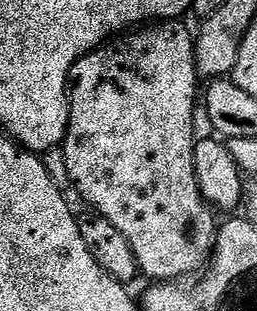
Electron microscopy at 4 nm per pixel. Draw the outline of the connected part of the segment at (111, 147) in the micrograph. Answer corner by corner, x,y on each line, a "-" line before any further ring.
161,20
158,22
148,23
146,26
136,27
134,30
128,31
126,34
120,35
118,38
104,43
89,55
82,56
81,59
71,67
71,75
69,77
71,113
69,114
67,136
61,145
61,151
65,154
65,166
69,166
69,178
71,179
71,184
73,185
73,188
76,188
76,190
79,191
80,198
83,199
89,207
96,208
96,210
91,210
98,213
102,219
113,222
113,226
117,226
117,230
121,230
121,234
125,234
125,239
129,242
129,246
135,255
135,261
139,267
139,272
142,273
142,275
147,275
149,278
148,281
151,282
179,282
184,279
182,276
187,276
190,272
196,271
195,273
198,273
200,269
208,263
209,257
215,246
215,234
217,231
217,219
215,220
216,213
213,211
211,205
207,203
205,197
201,194
199,183
197,182
197,174
195,173
195,141
197,139
197,133
195,133
195,91
198,90
199,84
201,88
201,77
199,72
195,69
195,36
193,35
192,29
190,32
190,30
183,25
183,22
180,22
179,20

